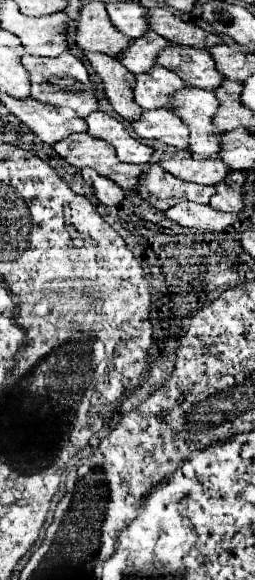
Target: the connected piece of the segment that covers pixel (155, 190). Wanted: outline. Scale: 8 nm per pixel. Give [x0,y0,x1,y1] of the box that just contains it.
[136,164,214,208]

